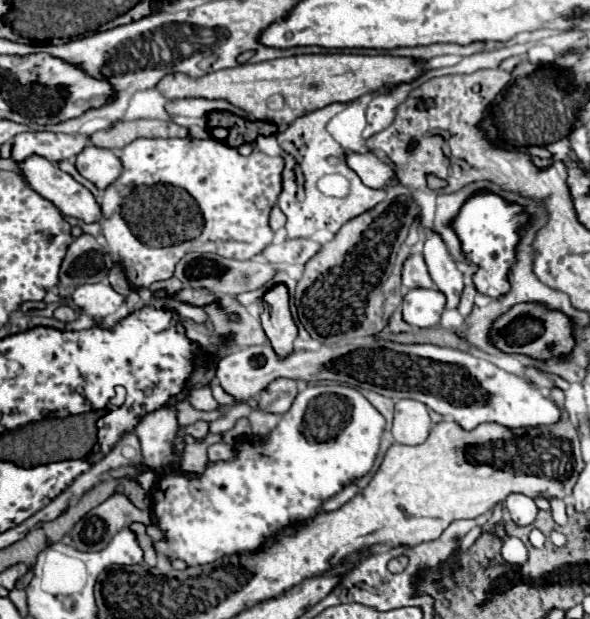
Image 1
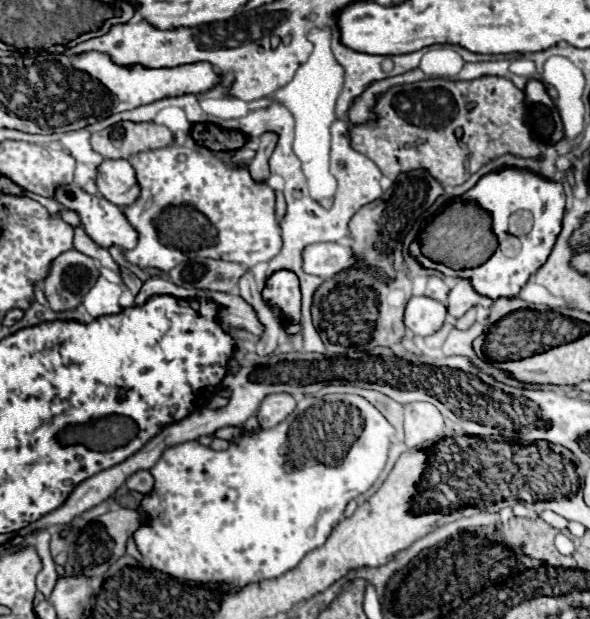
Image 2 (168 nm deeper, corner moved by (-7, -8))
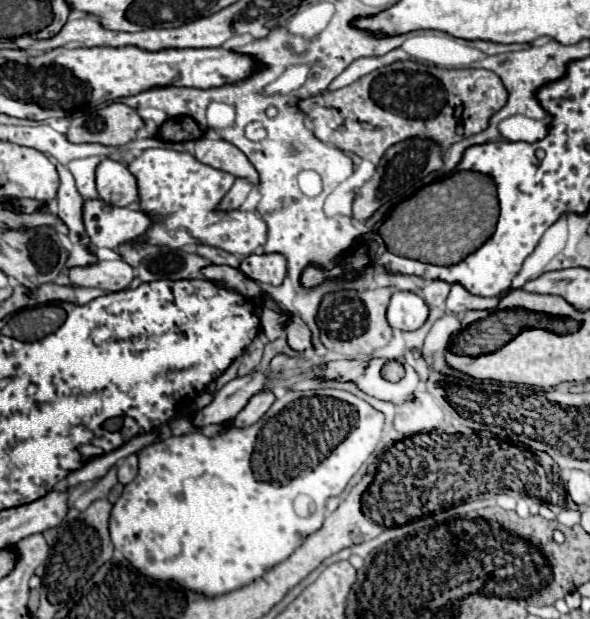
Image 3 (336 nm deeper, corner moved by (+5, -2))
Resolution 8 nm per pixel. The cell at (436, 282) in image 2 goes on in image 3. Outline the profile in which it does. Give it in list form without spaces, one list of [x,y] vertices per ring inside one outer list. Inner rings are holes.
[[[428,281],[424,287],[424,299],[430,307],[444,307],[444,299],[450,291],[450,285],[446,281]]]

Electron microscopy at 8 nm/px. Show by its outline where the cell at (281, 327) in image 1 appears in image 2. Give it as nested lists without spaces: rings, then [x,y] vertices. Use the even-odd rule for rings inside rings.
[[[280,269],[266,279],[262,289],[262,297],[270,307],[280,309],[280,321],[288,335],[296,335],[300,331],[300,287],[298,277]]]

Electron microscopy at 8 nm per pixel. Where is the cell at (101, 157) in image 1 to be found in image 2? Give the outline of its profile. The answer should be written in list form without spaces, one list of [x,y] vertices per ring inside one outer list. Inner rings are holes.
[[[106,159],[98,167],[96,185],[100,193],[118,207],[128,207],[140,195],[132,165],[126,159]]]

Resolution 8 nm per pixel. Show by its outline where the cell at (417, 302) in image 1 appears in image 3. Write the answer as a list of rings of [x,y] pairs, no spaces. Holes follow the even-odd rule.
[[[394,291],[386,317],[390,327],[402,329],[402,331],[414,331],[426,323],[428,305],[420,295],[412,291]]]

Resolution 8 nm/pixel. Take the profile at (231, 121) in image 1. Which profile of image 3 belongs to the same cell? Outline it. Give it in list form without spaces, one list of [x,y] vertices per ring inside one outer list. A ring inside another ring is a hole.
[[[172,117],[160,127],[160,139],[172,141],[172,143],[196,141],[202,137],[204,137],[204,131],[192,117]]]

